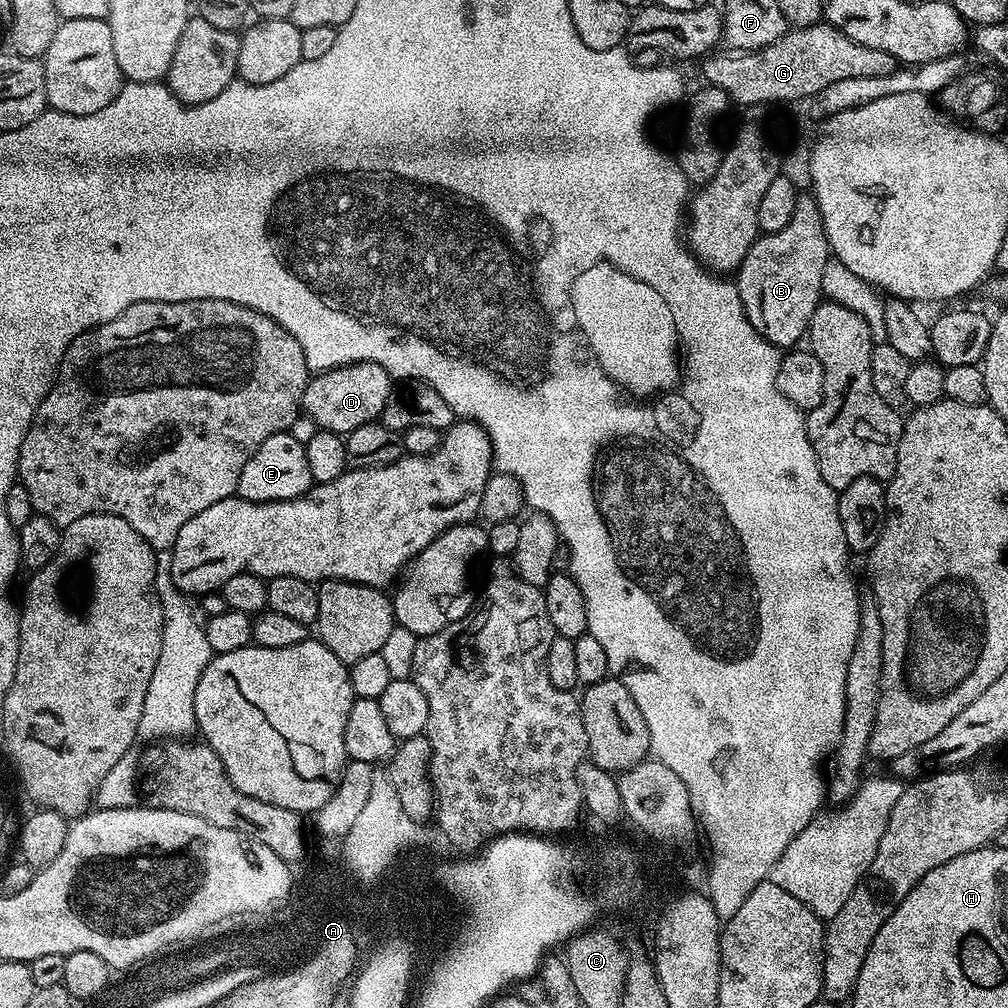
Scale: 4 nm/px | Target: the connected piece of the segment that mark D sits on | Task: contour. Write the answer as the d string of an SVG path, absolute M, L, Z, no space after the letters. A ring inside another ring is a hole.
M358 362L357 364L343 364L341 368L331 368L325 372L317 372L311 377L304 391L303 415L314 420L320 430L325 432L339 432L347 434L358 430L358 426L366 426L379 421L384 415L384 408L394 395L394 381L392 375L378 362Z

